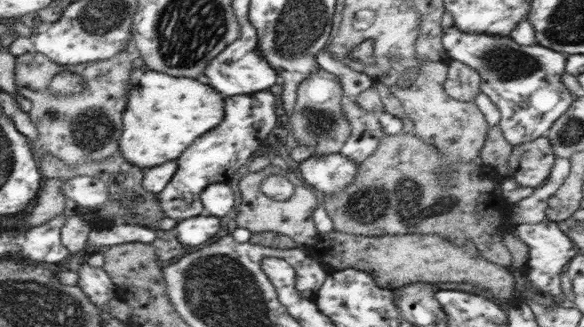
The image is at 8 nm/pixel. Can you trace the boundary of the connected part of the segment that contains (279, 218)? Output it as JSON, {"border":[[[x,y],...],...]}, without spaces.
{"border":[[[267,165],[260,171],[249,172],[240,177],[238,181],[238,190],[240,191],[240,205],[235,210],[236,217],[234,222],[237,227],[246,228],[251,234],[255,232],[276,232],[284,234],[291,238],[296,248],[305,250],[308,246],[314,244],[315,238],[318,236],[315,226],[313,225],[311,216],[316,205],[316,196],[310,185],[304,181],[299,180],[298,177],[292,178],[293,193],[292,195],[282,201],[272,200],[266,197],[258,186],[264,178],[268,178],[270,174],[282,175],[284,170],[277,165]]]}

